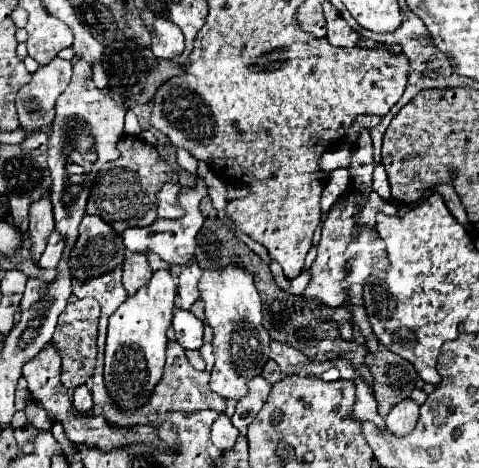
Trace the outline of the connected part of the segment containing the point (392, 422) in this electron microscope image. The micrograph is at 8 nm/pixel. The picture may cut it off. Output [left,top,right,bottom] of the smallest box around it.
[384,398,420,436]

